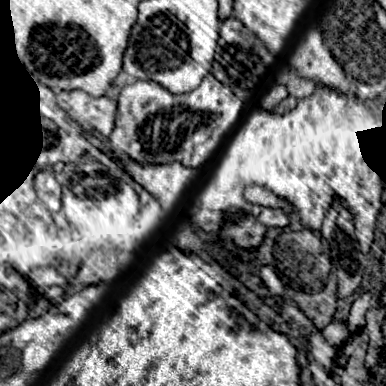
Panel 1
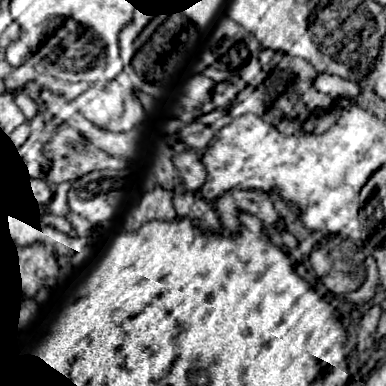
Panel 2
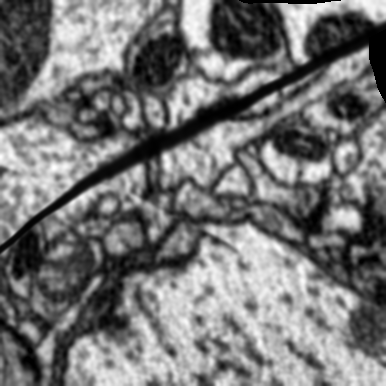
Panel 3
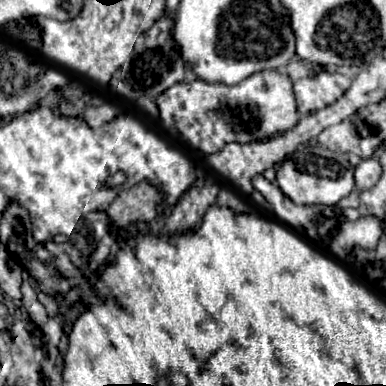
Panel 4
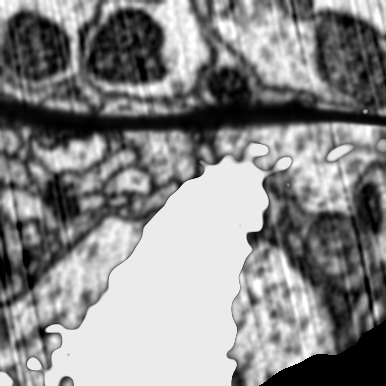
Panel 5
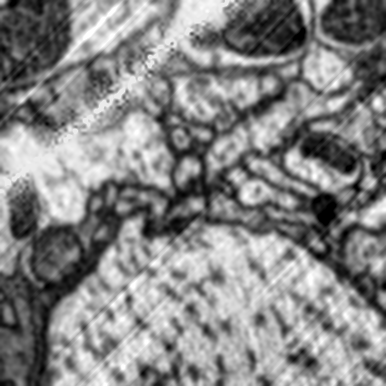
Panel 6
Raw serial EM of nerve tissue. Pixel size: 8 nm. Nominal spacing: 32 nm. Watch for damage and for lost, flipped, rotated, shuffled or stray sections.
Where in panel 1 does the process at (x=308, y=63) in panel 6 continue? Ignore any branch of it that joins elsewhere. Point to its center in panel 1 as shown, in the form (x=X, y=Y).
(x=94, y=114)

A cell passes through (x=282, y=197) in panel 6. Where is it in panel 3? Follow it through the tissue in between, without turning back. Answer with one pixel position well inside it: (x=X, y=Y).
(x=236, y=182)

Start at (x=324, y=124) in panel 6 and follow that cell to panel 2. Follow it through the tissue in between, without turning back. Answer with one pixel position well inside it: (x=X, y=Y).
(x=72, y=156)

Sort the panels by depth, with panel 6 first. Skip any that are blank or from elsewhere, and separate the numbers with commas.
6, 2, 5, 4, 3, 1

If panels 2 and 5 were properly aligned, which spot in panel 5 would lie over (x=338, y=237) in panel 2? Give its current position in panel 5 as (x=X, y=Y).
(x=334, y=217)

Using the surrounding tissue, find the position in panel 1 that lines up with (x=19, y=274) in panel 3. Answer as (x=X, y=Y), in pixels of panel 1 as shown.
(x=351, y=265)

